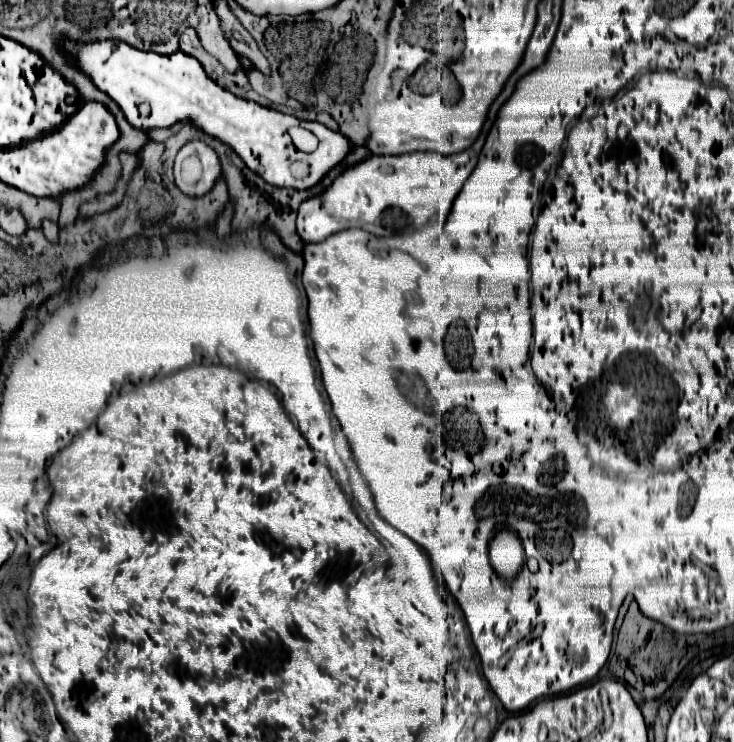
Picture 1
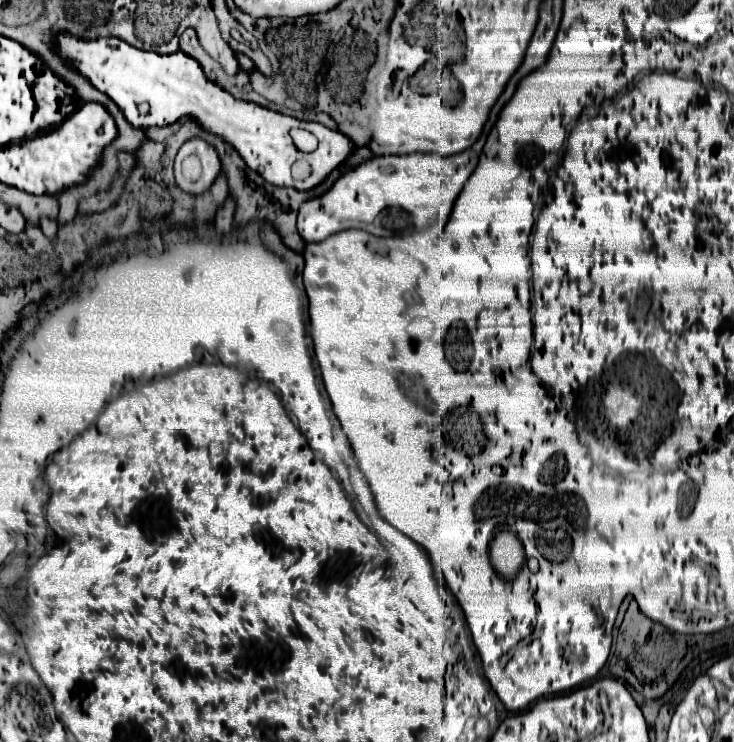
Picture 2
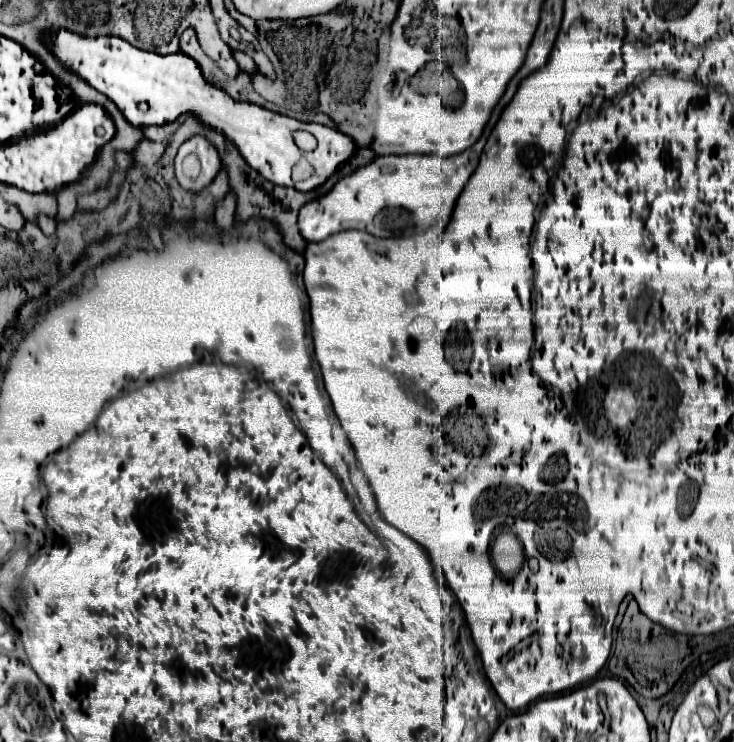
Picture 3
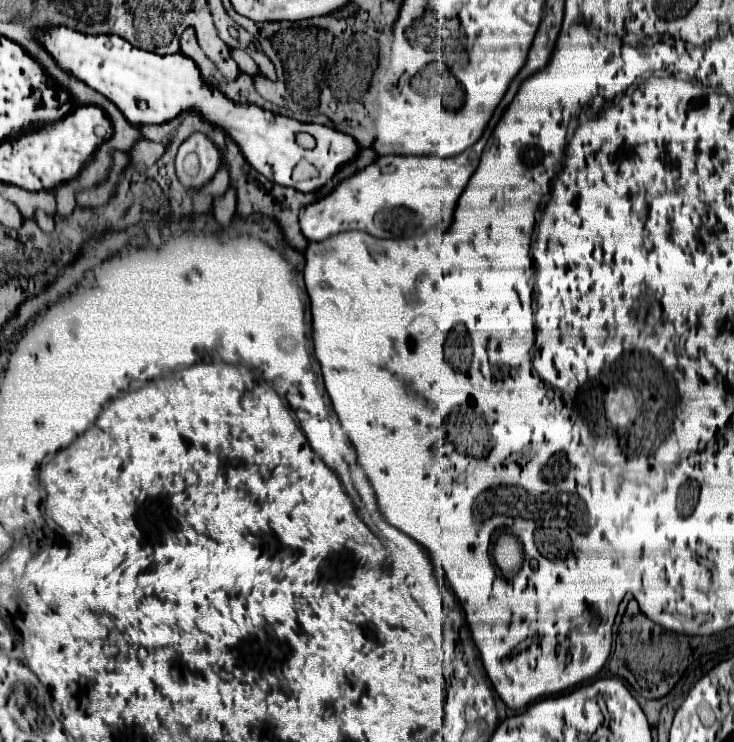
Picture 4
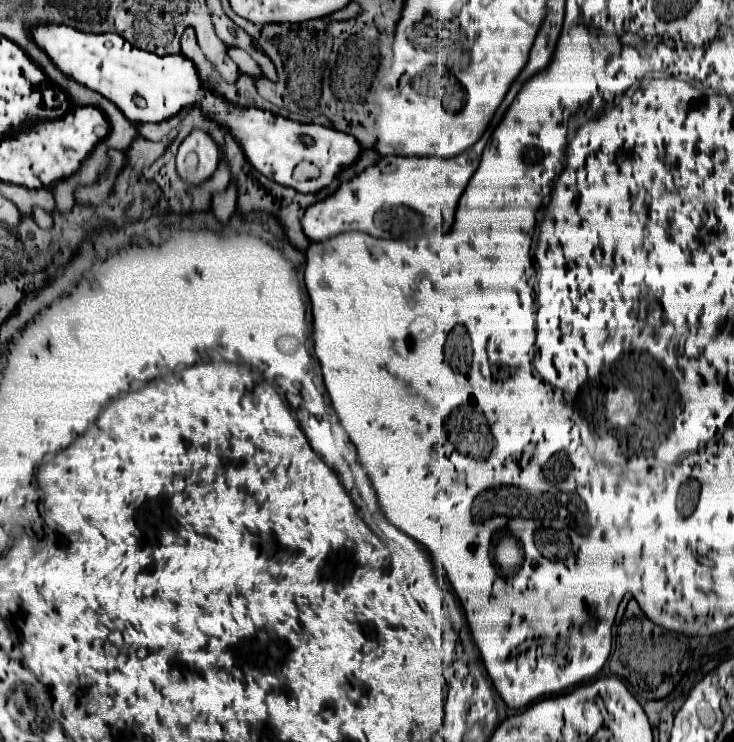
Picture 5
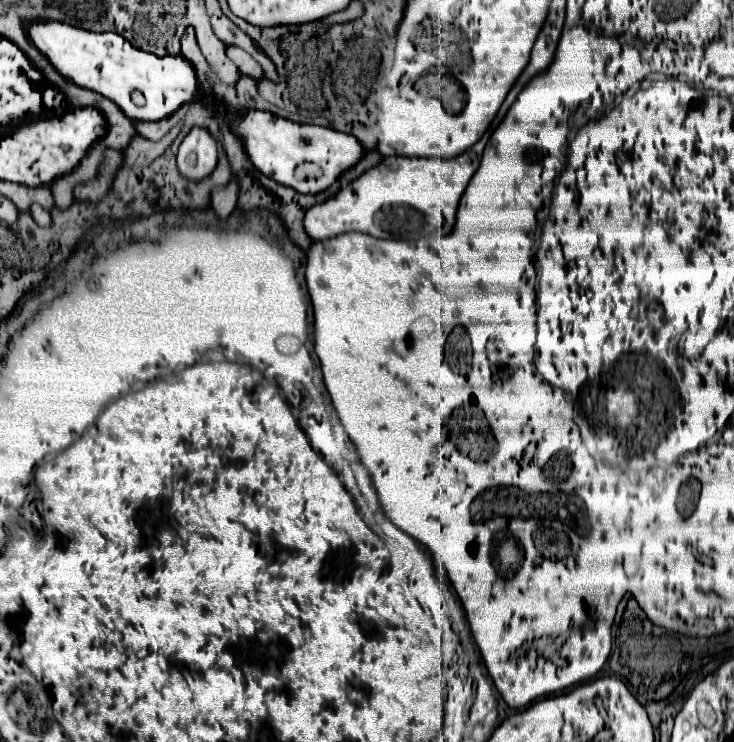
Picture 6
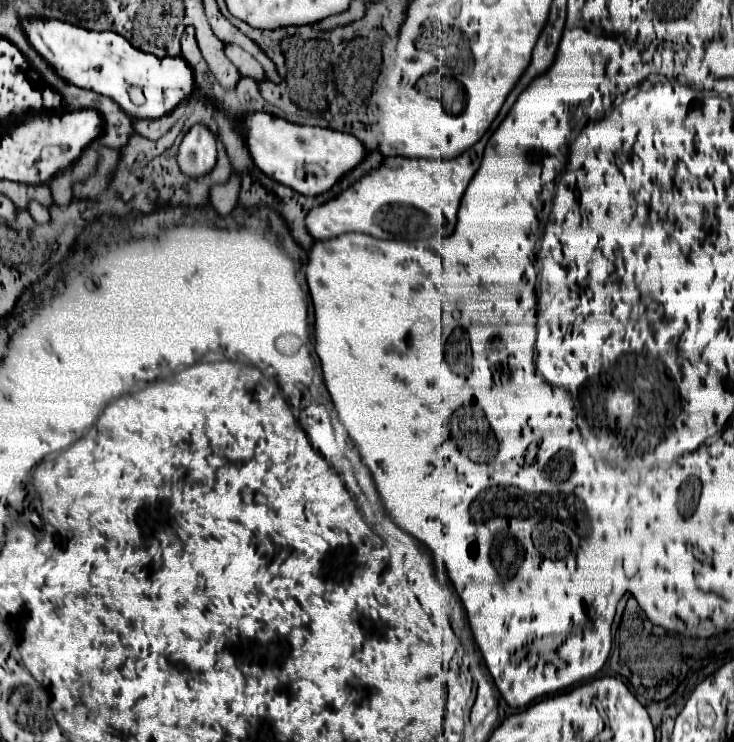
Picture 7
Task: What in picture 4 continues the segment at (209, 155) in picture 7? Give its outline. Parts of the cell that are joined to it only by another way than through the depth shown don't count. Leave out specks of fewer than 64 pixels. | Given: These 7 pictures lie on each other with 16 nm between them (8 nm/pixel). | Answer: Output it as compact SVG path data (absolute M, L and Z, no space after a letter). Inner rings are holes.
M202 132L190 134L176 156L176 174L184 184L192 184L192 188L200 188L206 184L220 166L220 152L216 144Z

